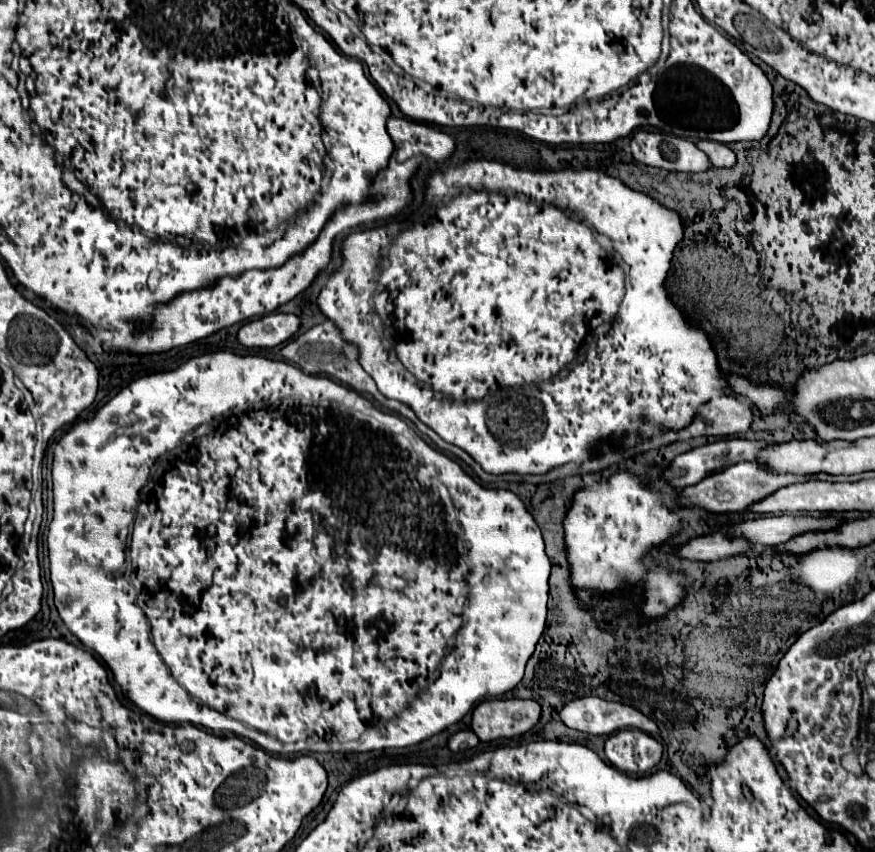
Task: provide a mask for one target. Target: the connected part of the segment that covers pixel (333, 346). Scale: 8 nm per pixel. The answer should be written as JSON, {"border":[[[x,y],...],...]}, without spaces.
{"border":[[[331,321],[315,325],[305,333],[299,333],[285,347],[281,347],[279,355],[283,357],[285,363],[295,365],[295,367],[299,367],[301,371],[305,371],[309,375],[325,375],[325,377],[337,379],[343,385],[349,385],[351,389],[355,389],[359,393],[373,395],[373,391],[377,391],[373,379],[361,369],[361,365],[357,361],[357,349],[341,339],[341,335],[337,333],[337,327]]]}

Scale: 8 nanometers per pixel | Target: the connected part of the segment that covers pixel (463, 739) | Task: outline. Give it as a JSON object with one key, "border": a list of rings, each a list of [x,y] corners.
{"border":[[[457,731],[457,733],[449,739],[447,747],[449,747],[451,751],[465,751],[465,749],[475,747],[477,743],[479,743],[479,739],[477,739],[477,735],[475,735],[473,731]]]}

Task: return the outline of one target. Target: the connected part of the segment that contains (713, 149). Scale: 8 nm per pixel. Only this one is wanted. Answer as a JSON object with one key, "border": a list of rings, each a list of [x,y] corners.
{"border":[[[699,141],[697,147],[709,157],[713,167],[733,167],[735,165],[735,153],[727,145],[723,145],[723,143]]]}

